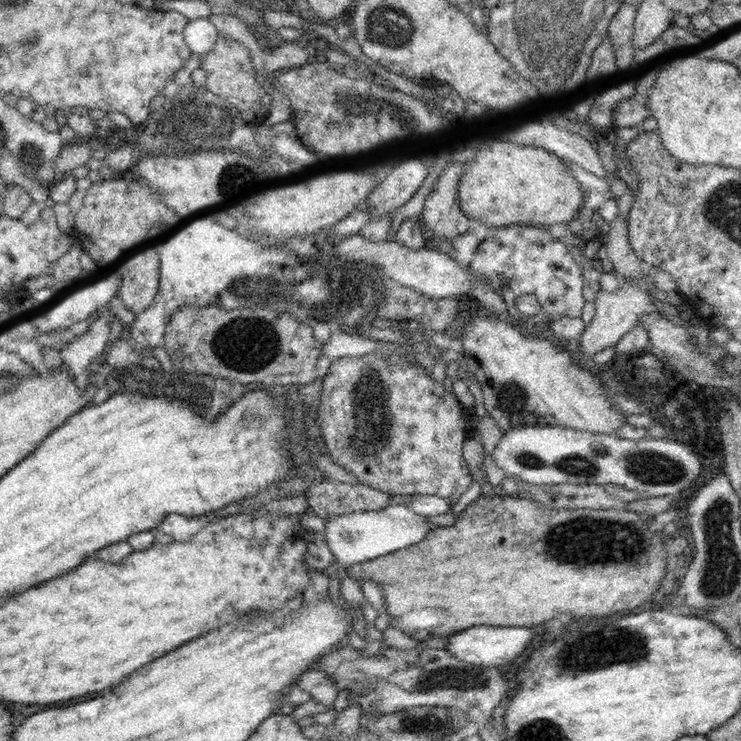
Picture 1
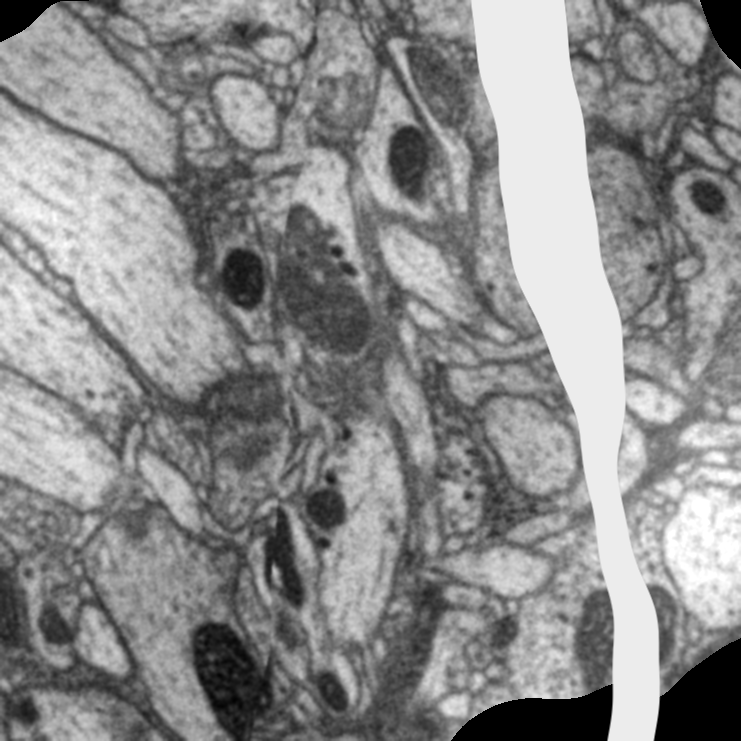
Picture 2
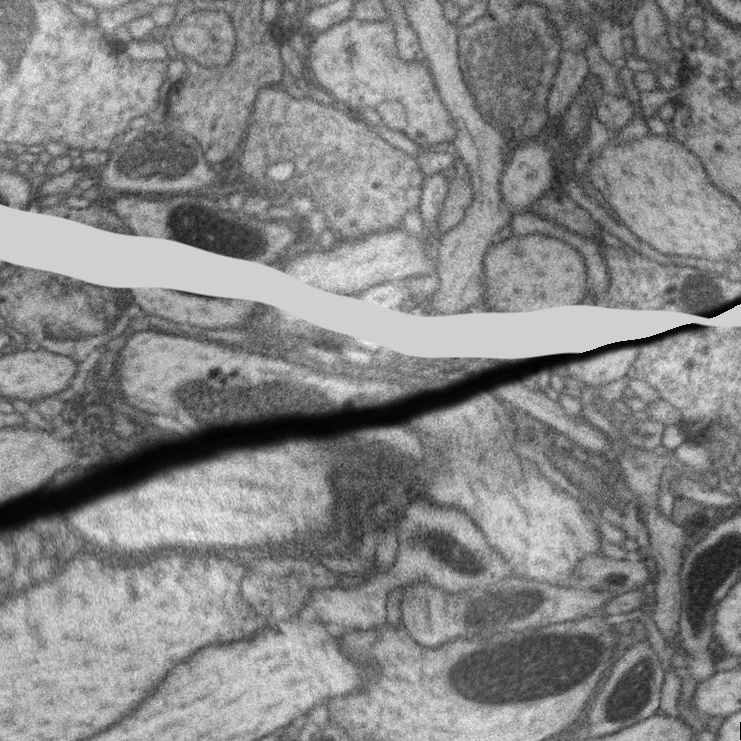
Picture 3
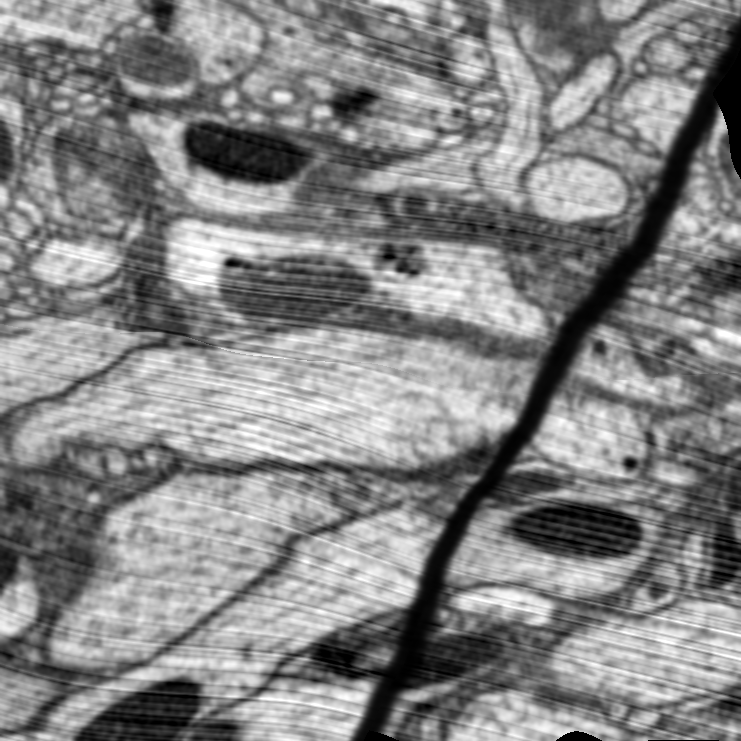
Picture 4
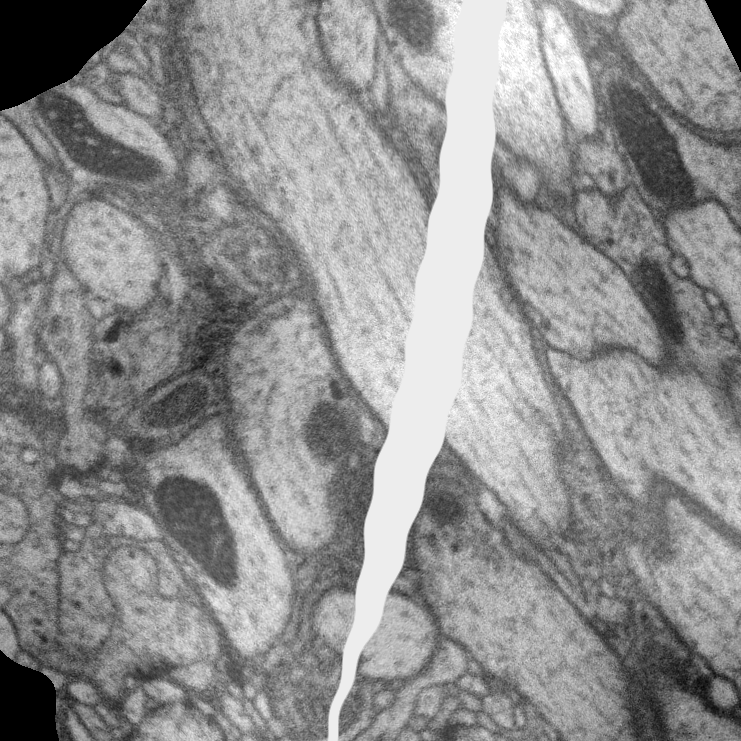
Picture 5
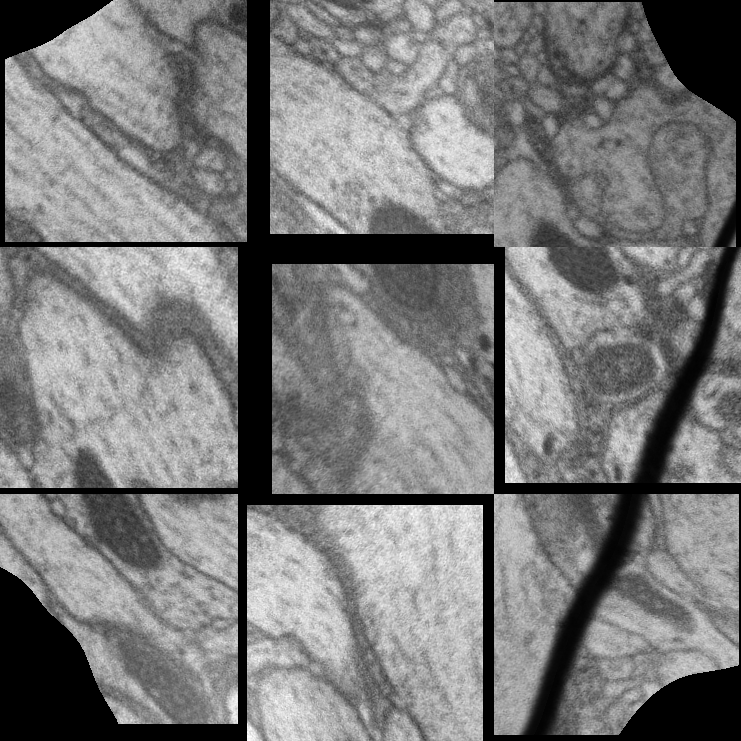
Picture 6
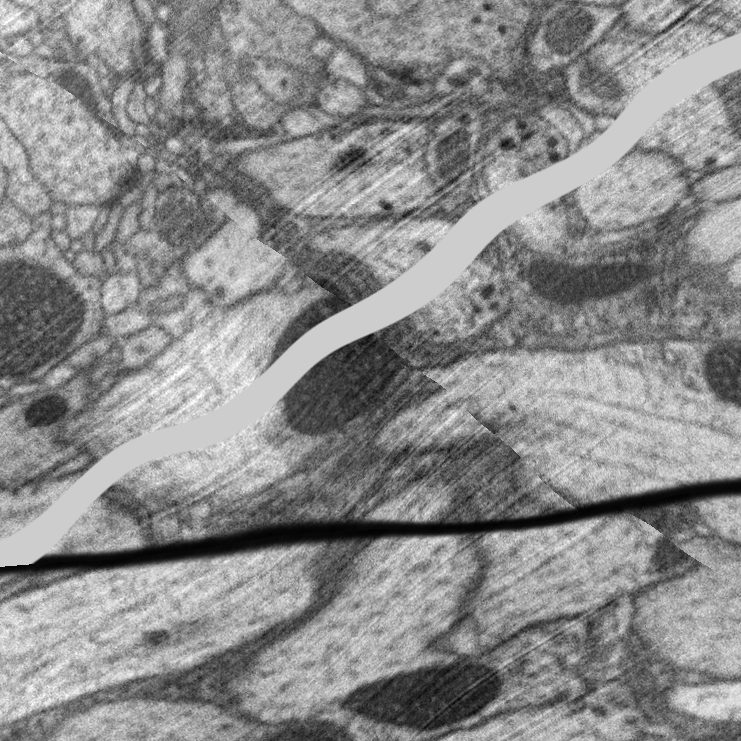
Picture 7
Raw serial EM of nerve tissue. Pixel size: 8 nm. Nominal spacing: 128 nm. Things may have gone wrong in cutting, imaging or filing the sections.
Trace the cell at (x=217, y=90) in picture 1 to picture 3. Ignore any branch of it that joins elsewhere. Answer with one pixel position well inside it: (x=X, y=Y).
(x=218, y=107)

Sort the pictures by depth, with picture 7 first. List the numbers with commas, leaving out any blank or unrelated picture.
7, 6, 5, 4, 3, 2, 1

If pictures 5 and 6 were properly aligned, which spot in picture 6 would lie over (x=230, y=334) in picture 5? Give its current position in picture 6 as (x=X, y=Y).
(x=579, y=442)

